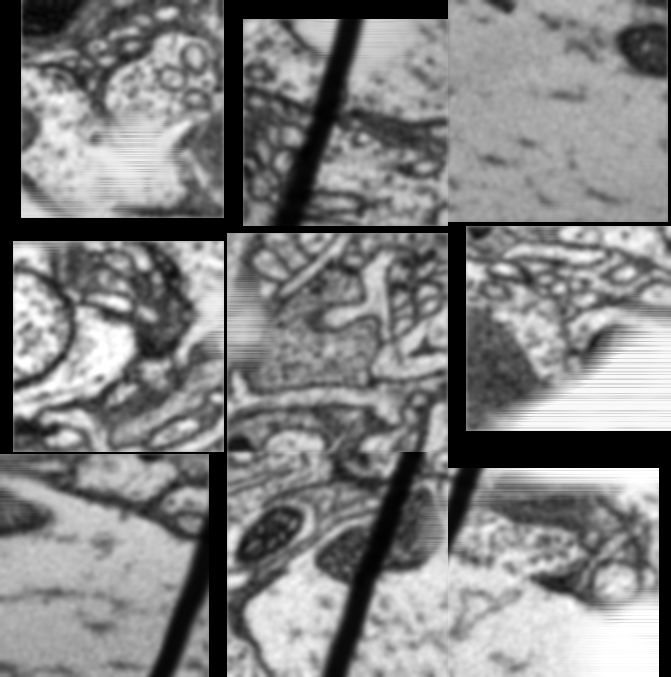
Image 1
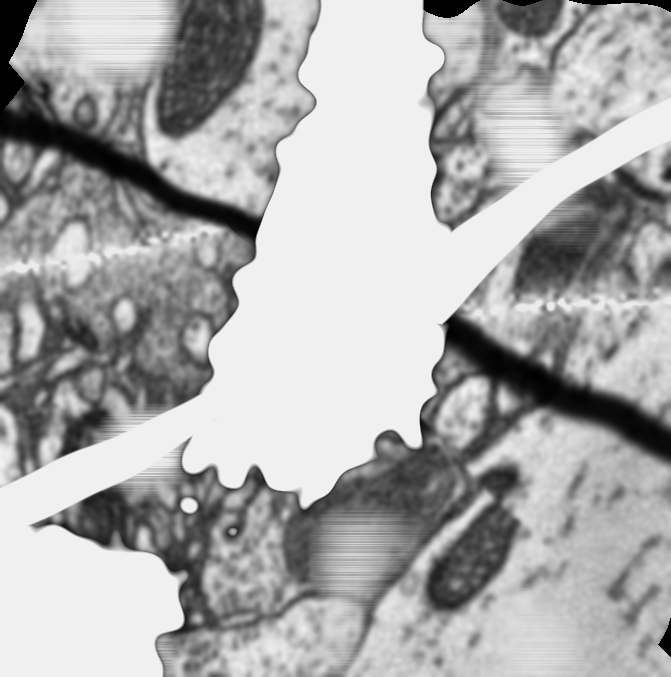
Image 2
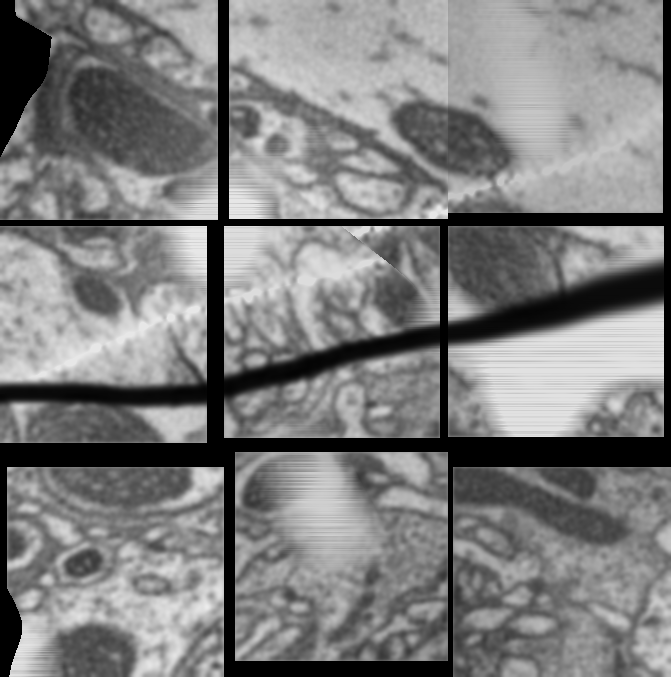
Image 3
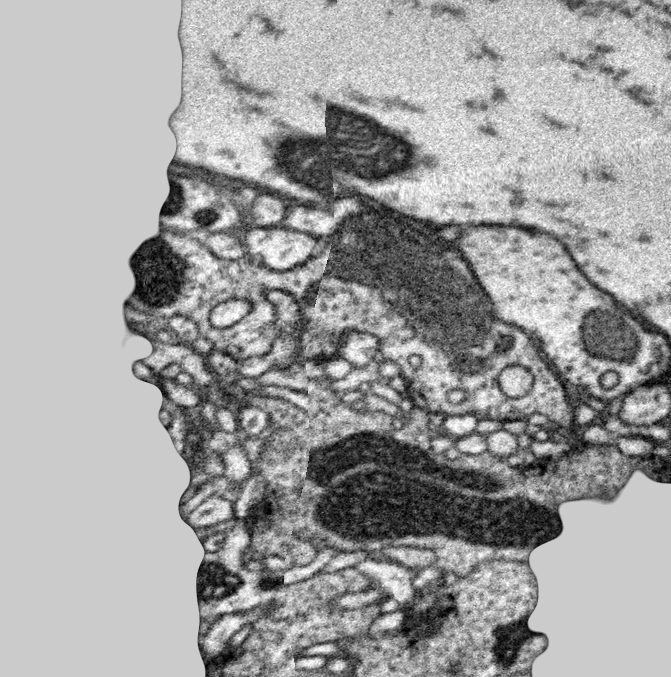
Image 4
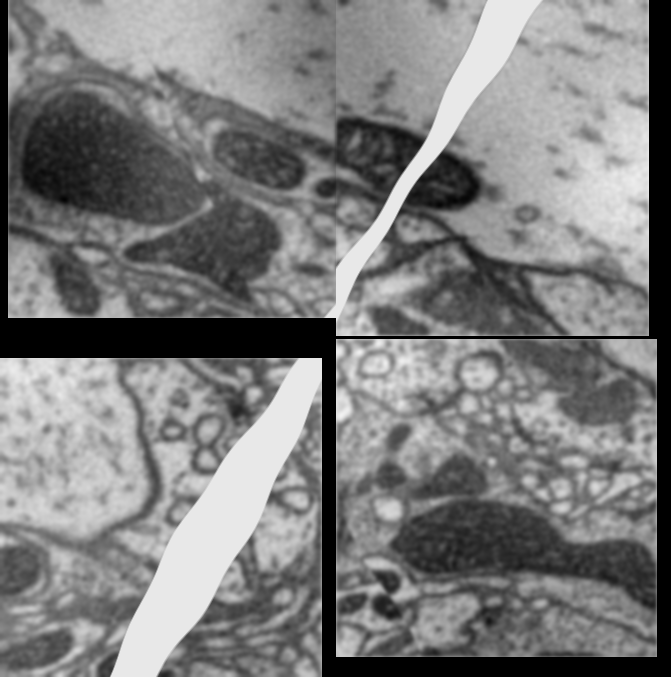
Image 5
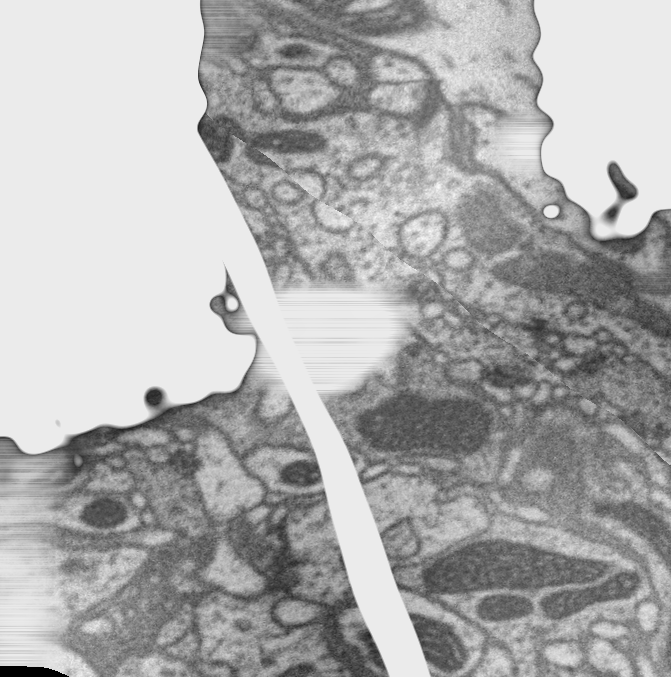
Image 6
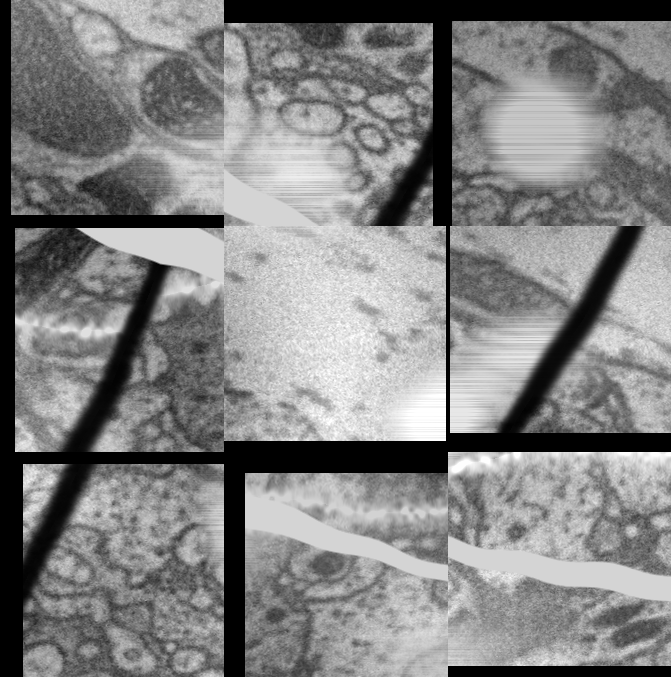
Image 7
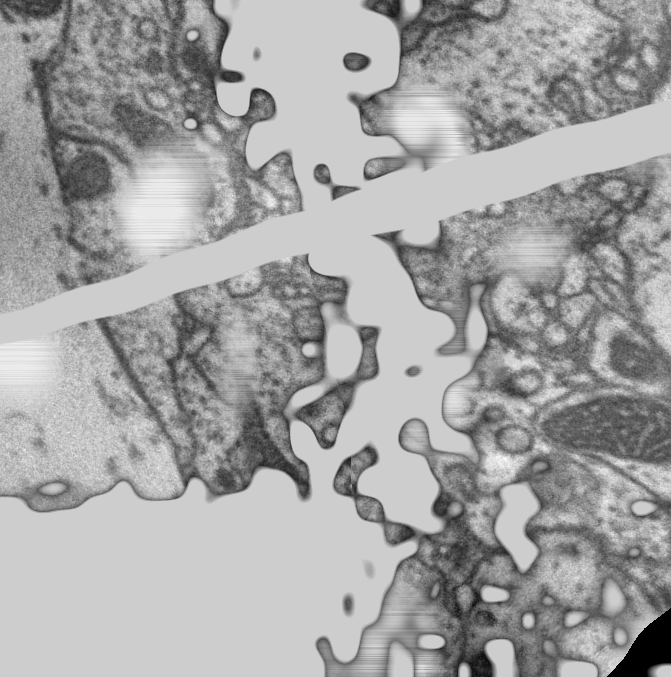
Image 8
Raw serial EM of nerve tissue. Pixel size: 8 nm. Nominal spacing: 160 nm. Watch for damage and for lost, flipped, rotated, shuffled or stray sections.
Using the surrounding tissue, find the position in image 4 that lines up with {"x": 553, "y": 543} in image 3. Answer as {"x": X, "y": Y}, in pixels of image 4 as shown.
{"x": 477, "y": 549}

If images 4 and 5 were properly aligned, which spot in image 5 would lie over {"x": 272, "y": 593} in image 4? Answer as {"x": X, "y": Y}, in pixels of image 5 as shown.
{"x": 380, "y": 613}

